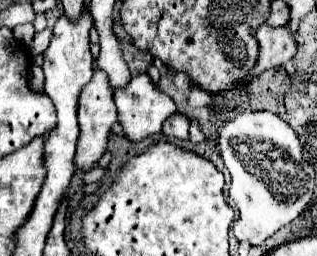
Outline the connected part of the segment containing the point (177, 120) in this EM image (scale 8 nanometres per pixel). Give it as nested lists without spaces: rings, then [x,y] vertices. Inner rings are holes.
[[[183,114],[171,116],[171,120],[163,124],[163,134],[173,136],[177,140],[189,140],[189,120]]]

